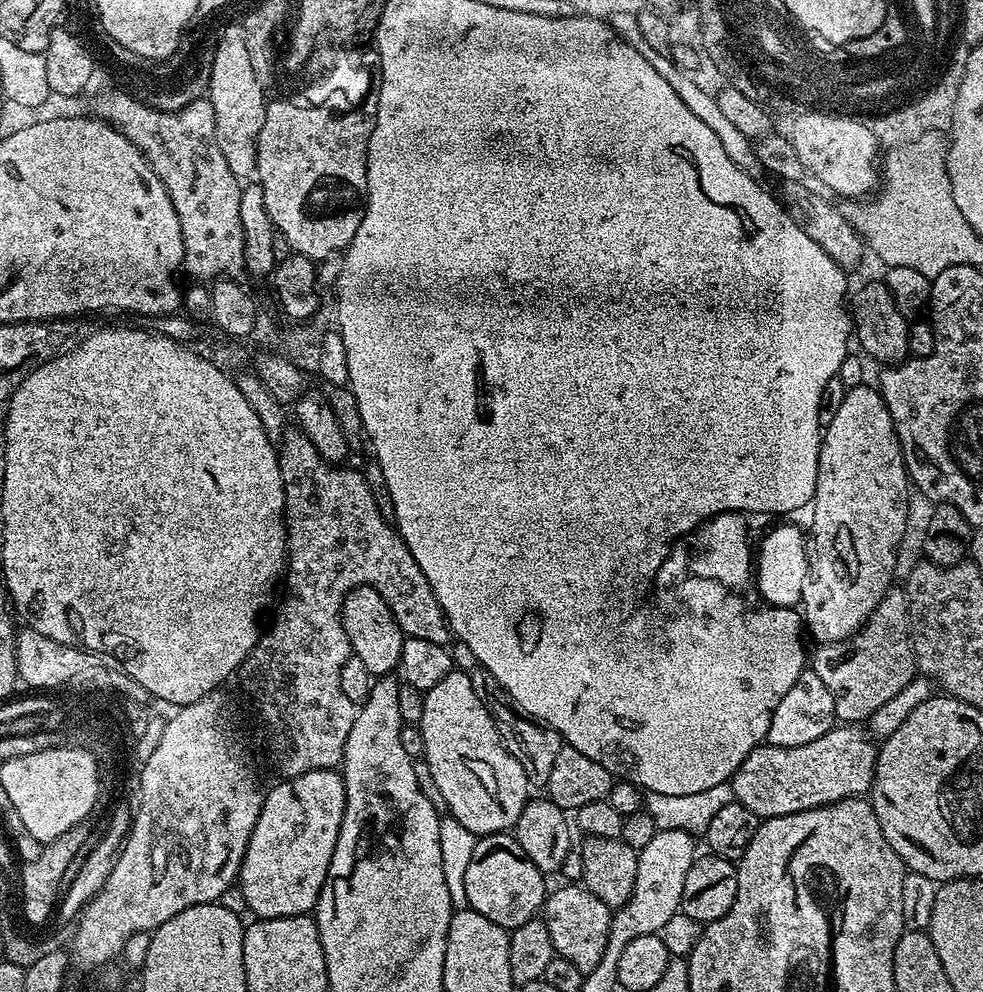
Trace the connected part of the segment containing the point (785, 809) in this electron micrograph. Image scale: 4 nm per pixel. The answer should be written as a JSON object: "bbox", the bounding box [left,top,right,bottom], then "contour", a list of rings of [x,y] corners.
{"bbox":[731,726,878,818],"contour":[[[833,726],[822,738],[806,742],[806,746],[774,746],[763,743],[754,749],[738,766],[731,778],[732,794],[735,803],[746,806],[757,818],[798,814],[802,810],[814,810],[851,796],[863,797],[872,787],[878,744],[863,727]]]}

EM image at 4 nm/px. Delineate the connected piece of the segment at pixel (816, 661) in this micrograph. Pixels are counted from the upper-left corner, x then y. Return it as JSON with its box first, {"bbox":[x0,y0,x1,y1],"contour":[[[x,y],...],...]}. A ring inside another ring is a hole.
{"bbox":[810,586,917,722],"contour":[[[893,586],[887,594],[874,606],[868,615],[868,620],[856,631],[853,636],[845,640],[830,642],[829,644],[817,643],[816,649],[810,652],[810,671],[818,674],[822,682],[826,682],[826,690],[834,694],[834,710],[836,719],[840,722],[867,722],[902,686],[909,684],[917,675],[916,655],[912,653],[912,638],[908,631],[908,596],[903,587]]]}

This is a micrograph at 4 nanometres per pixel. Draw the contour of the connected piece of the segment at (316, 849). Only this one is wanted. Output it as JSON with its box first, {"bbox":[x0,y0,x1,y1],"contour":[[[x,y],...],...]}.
{"bbox":[238,770,346,920],"contour":[[[310,770],[279,782],[264,792],[262,810],[238,877],[247,911],[253,917],[267,920],[303,916],[315,909],[334,858],[334,846],[346,810],[344,778],[339,771]]]}

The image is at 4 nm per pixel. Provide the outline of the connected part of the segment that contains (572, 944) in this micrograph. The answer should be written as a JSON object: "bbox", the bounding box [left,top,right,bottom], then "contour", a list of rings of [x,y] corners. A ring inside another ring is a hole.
{"bbox":[542,882,614,973],"contour":[[[568,882],[563,886],[565,888],[556,888],[553,892],[551,889],[547,893],[542,919],[546,930],[550,930],[550,942],[554,942],[556,954],[587,973],[594,970],[606,951],[614,912],[606,906],[606,902],[602,902],[602,898],[594,898],[594,894],[579,883]]]}

